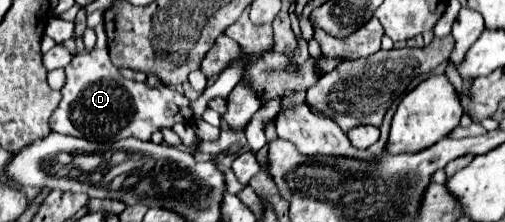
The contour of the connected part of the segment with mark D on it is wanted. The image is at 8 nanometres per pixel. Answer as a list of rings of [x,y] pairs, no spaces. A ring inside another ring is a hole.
[[[104,24],[96,26],[94,31],[97,35],[95,49],[75,55],[65,67],[67,83],[61,89],[63,99],[51,115],[51,131],[71,137],[85,137],[87,141],[95,143],[127,137],[149,141],[151,133],[155,131],[173,127],[175,123],[191,123],[191,101],[185,95],[171,91],[165,85],[147,87],[145,83],[125,79],[109,59]]]

